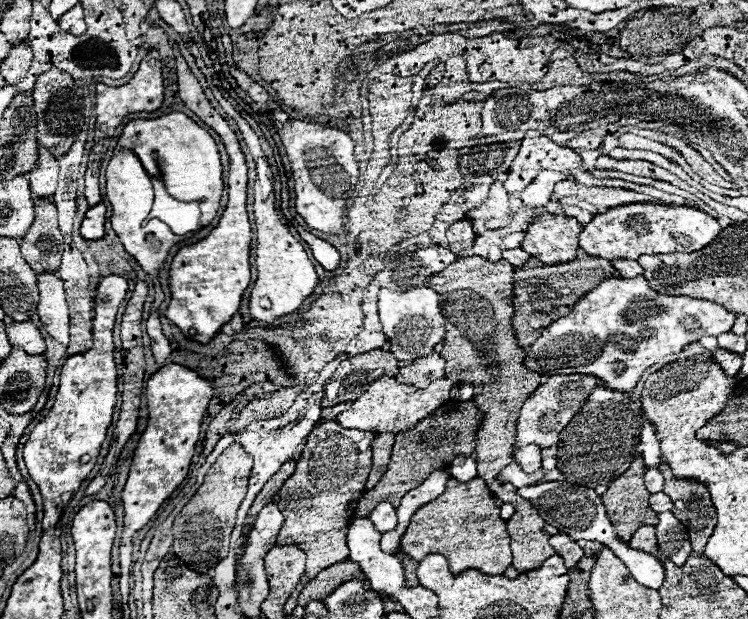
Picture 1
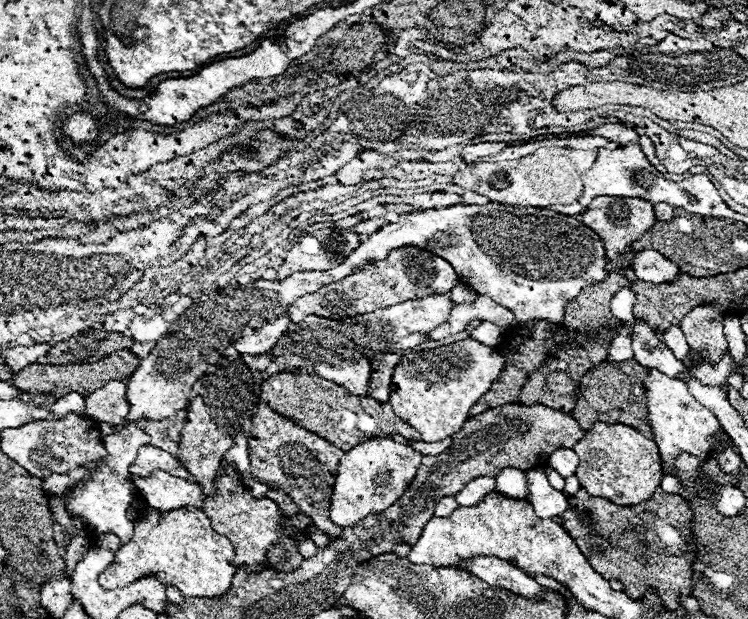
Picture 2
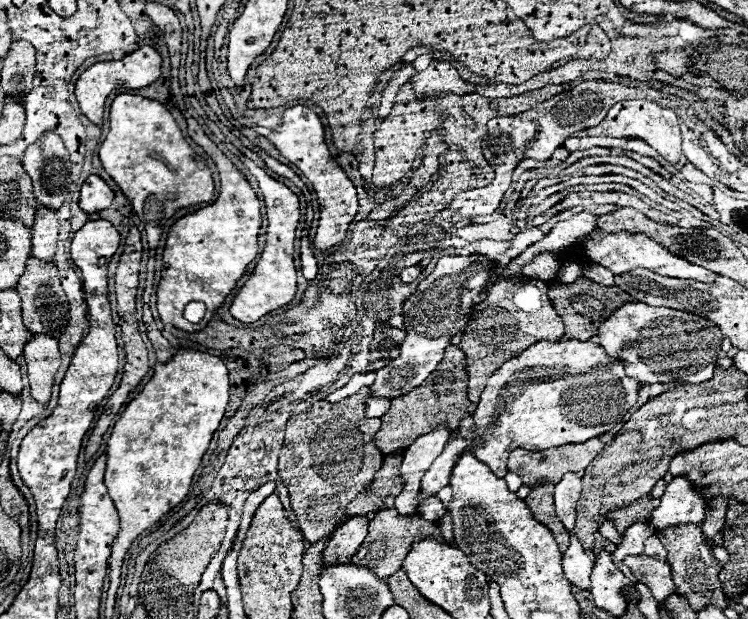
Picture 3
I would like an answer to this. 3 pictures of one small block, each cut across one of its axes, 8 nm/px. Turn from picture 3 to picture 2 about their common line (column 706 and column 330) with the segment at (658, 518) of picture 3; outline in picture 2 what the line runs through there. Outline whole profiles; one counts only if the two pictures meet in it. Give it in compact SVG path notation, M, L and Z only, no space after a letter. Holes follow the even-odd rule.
M374 438L358 444L340 460L330 500L332 522L342 528L348 528L356 526L368 514L384 512L396 500L402 498L408 484L414 480L420 464L422 454L412 450L408 442L402 444L392 438Z

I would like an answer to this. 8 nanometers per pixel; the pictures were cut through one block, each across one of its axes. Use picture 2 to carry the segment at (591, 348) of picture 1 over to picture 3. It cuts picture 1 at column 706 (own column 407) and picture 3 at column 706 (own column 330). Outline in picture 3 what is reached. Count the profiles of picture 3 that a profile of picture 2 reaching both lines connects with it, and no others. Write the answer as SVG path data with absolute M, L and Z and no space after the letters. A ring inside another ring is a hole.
M626 302L608 320L600 324L596 342L604 346L608 356L628 364L628 376L642 384L652 384L652 382L682 384L682 382L706 382L712 378L712 372L717 365L718 352L720 352L722 332L714 322L690 312L648 306L642 302Z

